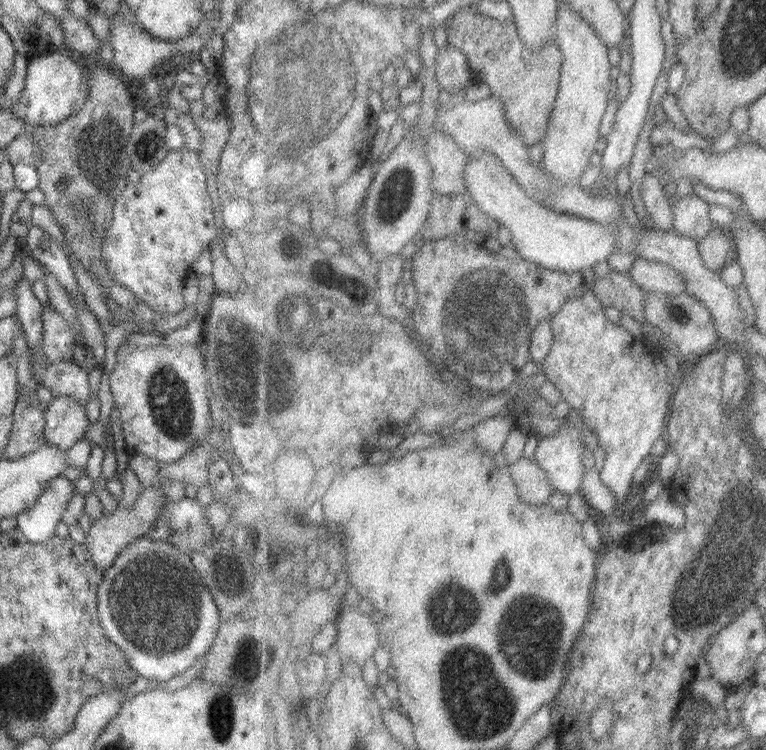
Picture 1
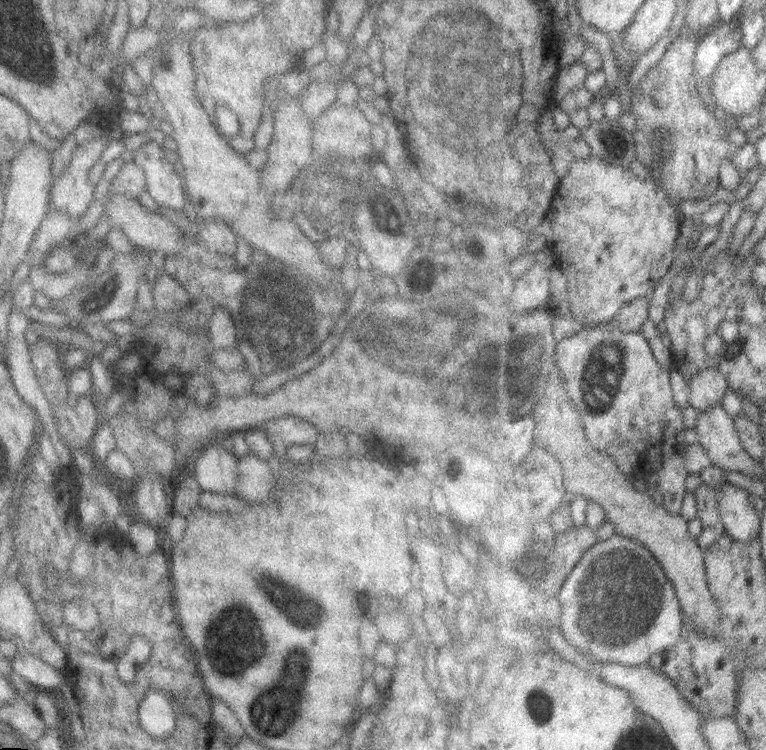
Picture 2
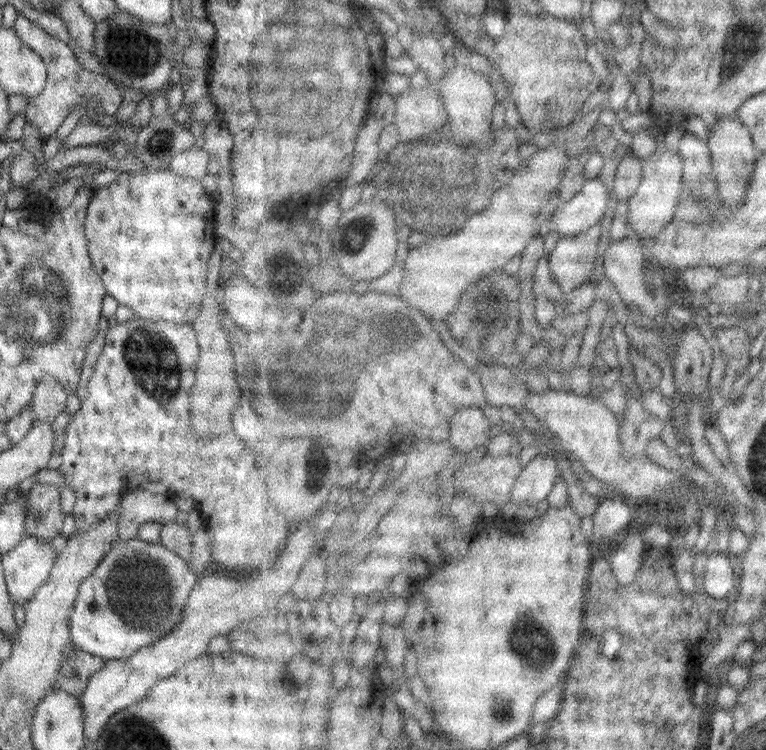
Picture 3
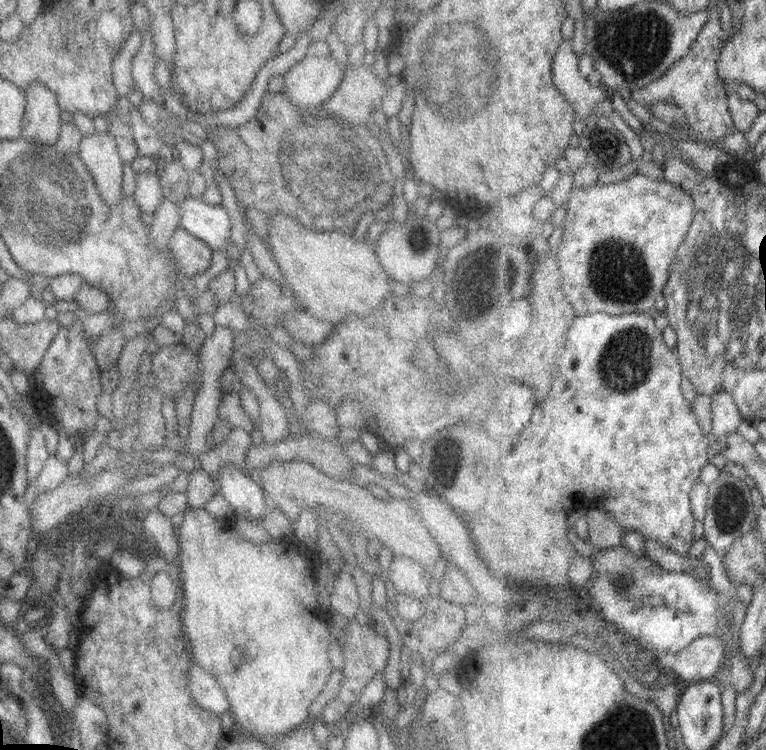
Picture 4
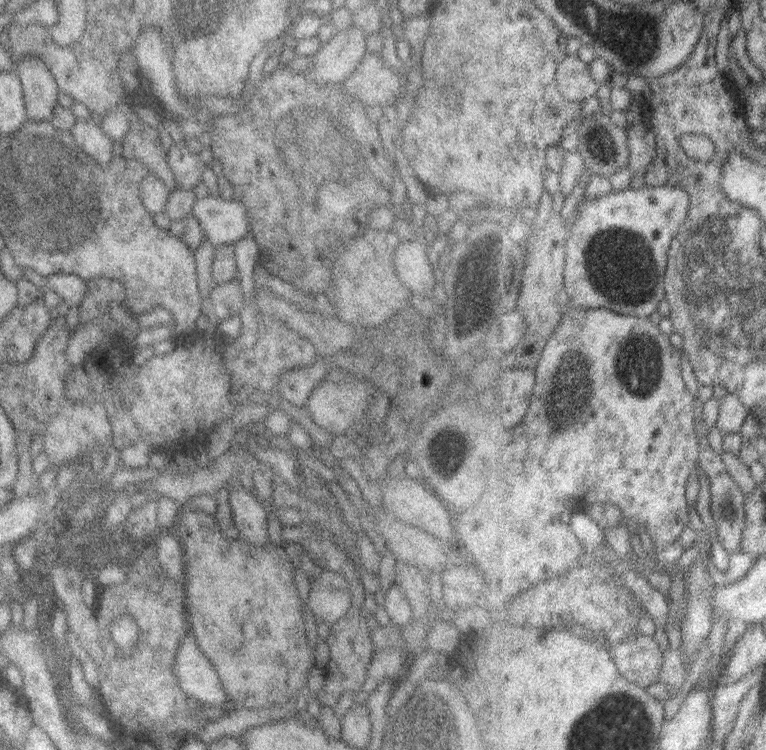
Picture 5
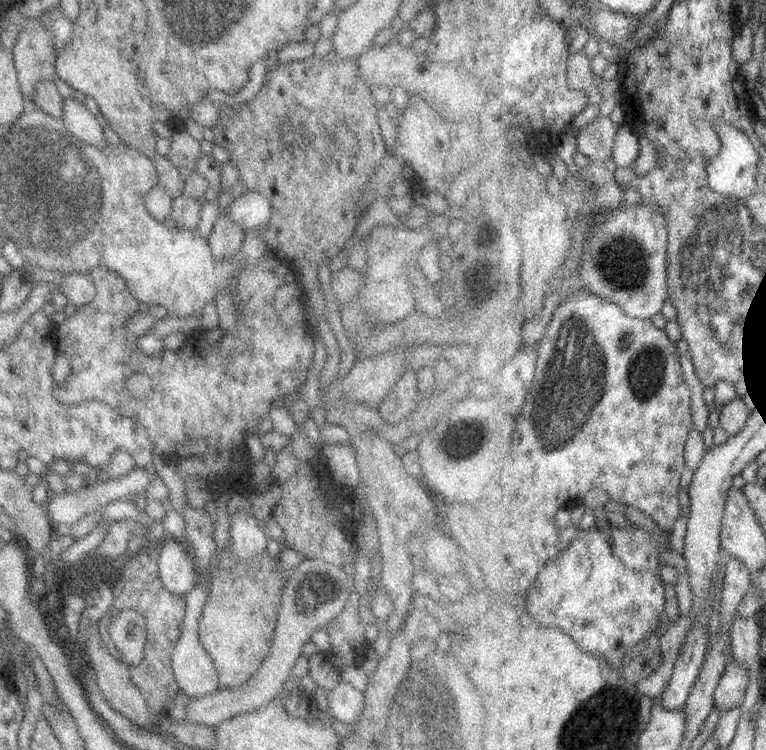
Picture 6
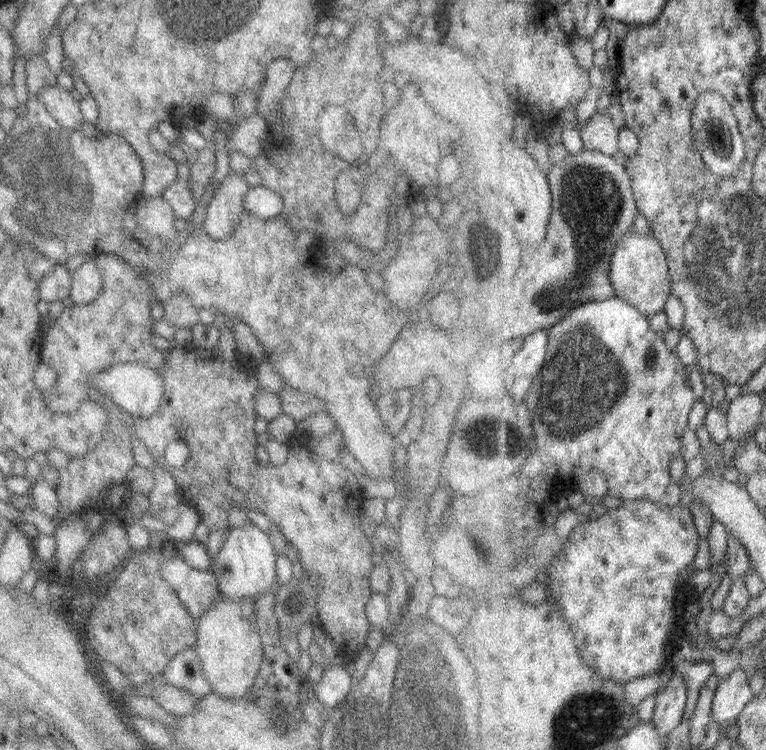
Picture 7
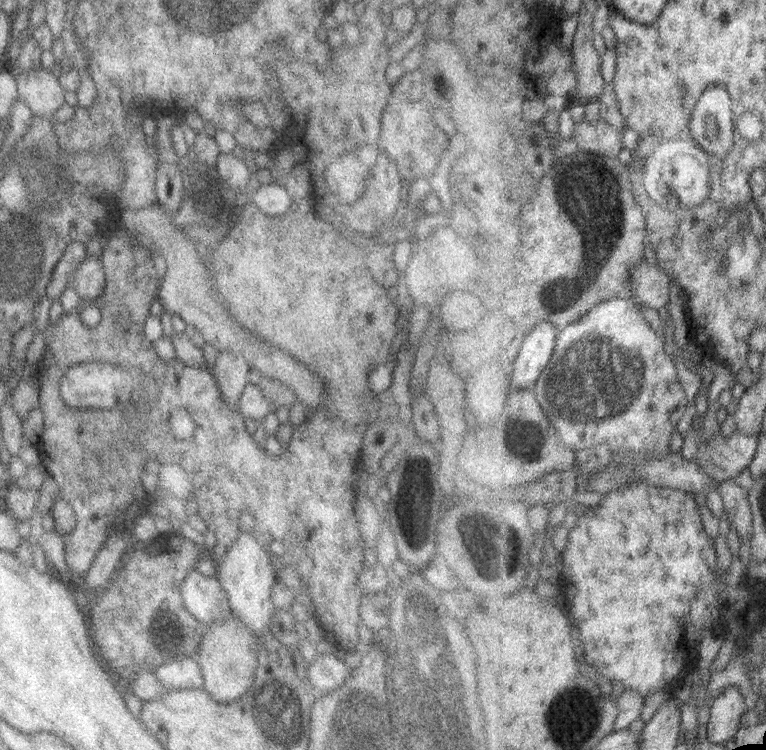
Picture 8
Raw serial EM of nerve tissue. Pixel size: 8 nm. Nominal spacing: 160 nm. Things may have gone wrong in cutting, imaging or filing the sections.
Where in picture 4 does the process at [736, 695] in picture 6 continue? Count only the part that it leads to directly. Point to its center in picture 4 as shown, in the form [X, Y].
[764, 605]

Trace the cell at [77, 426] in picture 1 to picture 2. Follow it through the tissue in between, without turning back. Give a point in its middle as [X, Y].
[717, 432]

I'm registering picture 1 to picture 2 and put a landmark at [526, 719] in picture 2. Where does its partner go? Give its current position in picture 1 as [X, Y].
[239, 719]

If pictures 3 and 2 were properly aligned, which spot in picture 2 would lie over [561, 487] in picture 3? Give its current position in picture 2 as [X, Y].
[204, 487]

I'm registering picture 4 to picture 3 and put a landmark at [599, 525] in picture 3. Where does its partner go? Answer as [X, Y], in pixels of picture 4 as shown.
[166, 525]

